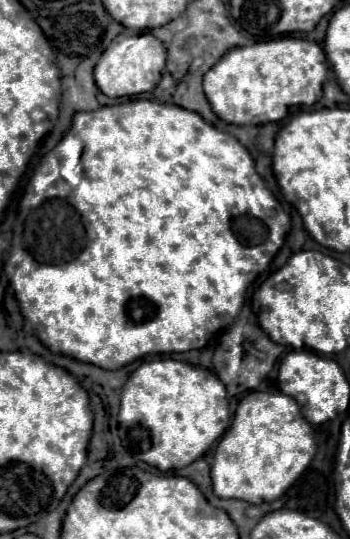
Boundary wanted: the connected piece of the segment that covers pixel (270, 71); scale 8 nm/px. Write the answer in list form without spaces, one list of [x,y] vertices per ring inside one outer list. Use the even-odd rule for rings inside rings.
[[[280,38],[270,42],[256,42],[244,48],[232,48],[218,64],[204,74],[204,94],[214,114],[228,124],[268,124],[282,120],[292,106],[312,106],[322,98],[322,84],[328,74],[324,50],[306,38]]]

